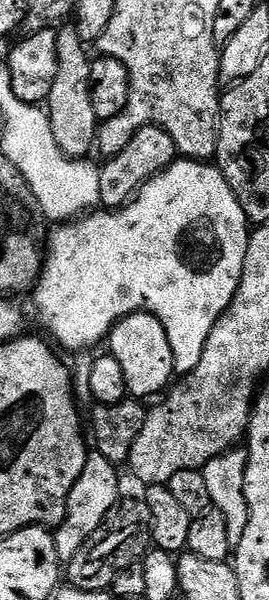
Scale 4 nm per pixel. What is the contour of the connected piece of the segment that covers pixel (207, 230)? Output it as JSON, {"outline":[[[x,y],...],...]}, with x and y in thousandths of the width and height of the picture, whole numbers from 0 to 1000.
{"outline":[[[662,262],[658,268],[613,283],[595,283],[532,315],[513,317],[465,343],[361,347],[312,360],[290,360],[260,368],[201,375],[193,380],[201,383],[186,390],[178,385],[175,390],[175,415],[160,423],[149,458],[115,483],[123,510],[138,515],[156,540],[197,555],[193,568],[230,570],[257,583],[316,583],[327,577],[353,575],[357,570],[387,572],[405,562],[409,550],[450,530],[528,520],[572,523],[591,540],[606,540],[621,553],[621,567],[636,567],[647,618],[673,627],[710,622],[725,607],[740,607],[740,598],[755,593],[755,580],[770,580],[770,560],[784,560],[784,547],[799,547],[814,527],[859,507],[888,480],[903,460],[903,433],[918,427],[918,407],[933,388],[926,362],[903,353],[888,333],[866,325],[862,313],[803,275],[762,267]]]}

